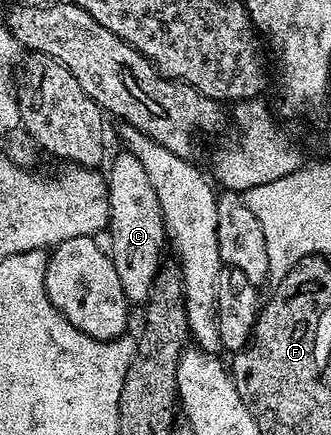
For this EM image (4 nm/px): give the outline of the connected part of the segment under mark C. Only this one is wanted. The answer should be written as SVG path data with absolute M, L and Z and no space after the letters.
M121 151L106 169L108 187L108 227L107 236L112 236L110 256L118 271L118 279L122 279L122 291L129 302L147 302L156 272L160 270L164 249L166 253L166 234L162 207L158 203L158 195L150 183L150 175L146 175L146 167L138 163L138 159L127 151Z

